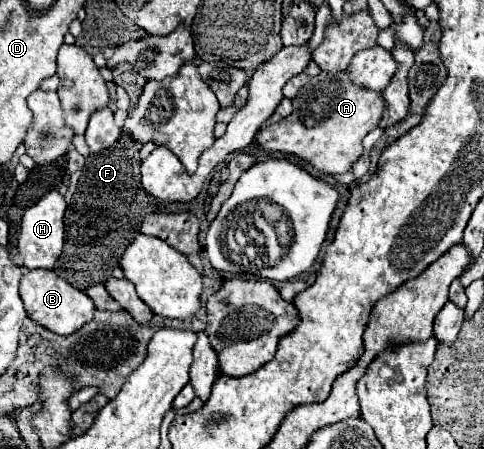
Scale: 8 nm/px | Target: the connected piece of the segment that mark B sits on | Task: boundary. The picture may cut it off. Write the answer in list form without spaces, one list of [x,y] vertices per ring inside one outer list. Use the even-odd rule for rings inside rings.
[[[49,269],[27,271],[23,275],[23,279],[21,279],[19,295],[21,295],[23,303],[25,303],[27,315],[35,323],[39,323],[39,325],[43,325],[43,327],[47,327],[47,329],[51,329],[55,333],[61,333],[61,335],[75,333],[83,325],[87,325],[93,319],[93,313],[97,311],[93,299],[87,293],[75,289],[73,285],[69,285],[65,279],[61,279],[59,275],[55,275]]]

